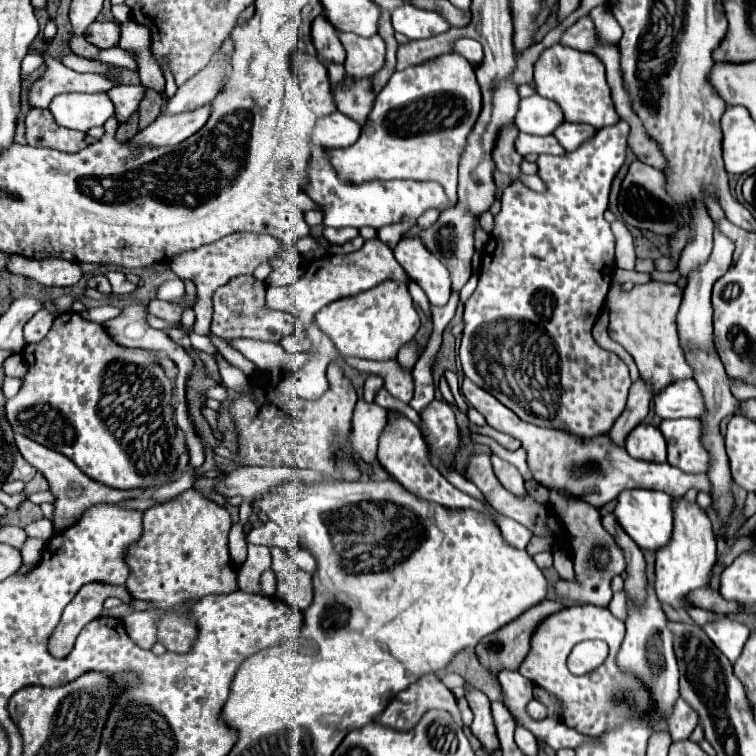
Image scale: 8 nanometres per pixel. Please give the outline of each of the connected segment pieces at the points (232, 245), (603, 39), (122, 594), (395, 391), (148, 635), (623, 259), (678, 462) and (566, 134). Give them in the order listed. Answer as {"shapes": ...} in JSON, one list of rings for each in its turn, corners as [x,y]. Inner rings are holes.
{"shapes":[[[[232,233],[216,243],[204,245],[200,249],[192,249],[188,253],[180,253],[170,261],[170,269],[180,277],[188,279],[196,285],[198,303],[196,303],[196,325],[192,327],[196,333],[206,335],[210,331],[210,317],[212,317],[212,293],[226,285],[228,279],[236,275],[250,275],[260,263],[282,255],[282,245],[278,239],[264,235],[264,233]]],[[[596,7],[590,11],[590,17],[596,23],[596,31],[598,31],[598,41],[600,43],[608,43],[608,45],[616,45],[622,37],[622,29],[620,25],[614,21],[612,13],[606,7]]],[[[88,583],[84,585],[70,605],[64,609],[58,629],[54,629],[48,651],[54,657],[66,657],[72,651],[72,645],[80,633],[80,629],[90,623],[92,619],[100,617],[102,605],[108,597],[117,597],[123,603],[131,603],[134,598],[128,593],[124,585],[115,586],[107,583]],[[100,591],[100,593],[98,593]]],[[[346,358],[346,362],[364,373],[386,373],[384,375],[384,387],[398,399],[402,399],[404,403],[410,403],[412,395],[414,395],[414,379],[412,373],[402,369],[400,363],[394,361],[372,361],[359,358]]],[[[142,611],[142,613],[130,613],[122,619],[126,633],[144,649],[150,649],[156,643],[156,621],[160,613],[158,611]]],[[[614,221],[612,223],[612,231],[616,237],[616,265],[622,269],[634,269],[634,245],[632,245],[632,235],[626,229],[626,225],[622,221]]],[[[664,419],[660,431],[668,447],[668,463],[684,473],[706,473],[710,457],[700,443],[700,419]]],[[[564,121],[564,125],[560,125],[560,129],[556,129],[556,133],[552,133],[552,135],[560,141],[560,145],[566,151],[574,151],[580,143],[584,143],[586,139],[590,139],[594,133],[596,133],[596,129],[592,125]]]]}

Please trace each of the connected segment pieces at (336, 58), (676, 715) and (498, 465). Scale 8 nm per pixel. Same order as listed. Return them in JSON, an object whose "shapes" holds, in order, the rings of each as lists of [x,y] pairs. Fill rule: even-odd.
{"shapes":[[[[316,17],[312,23],[312,43],[316,47],[318,57],[330,65],[330,63],[344,63],[344,47],[338,41],[338,31],[328,23],[326,17]]],[[[678,699],[668,717],[668,731],[672,735],[672,741],[688,739],[696,725],[698,725],[698,713],[684,699]]],[[[492,455],[492,465],[494,465],[494,473],[496,473],[498,481],[500,481],[512,495],[516,495],[518,499],[524,499],[526,491],[524,491],[524,479],[522,479],[520,471],[518,471],[514,465],[510,465],[508,461],[504,461],[504,459],[496,457],[496,455]]]]}

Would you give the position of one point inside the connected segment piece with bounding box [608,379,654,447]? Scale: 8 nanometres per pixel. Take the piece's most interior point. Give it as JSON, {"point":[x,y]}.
{"point":[640,396]}

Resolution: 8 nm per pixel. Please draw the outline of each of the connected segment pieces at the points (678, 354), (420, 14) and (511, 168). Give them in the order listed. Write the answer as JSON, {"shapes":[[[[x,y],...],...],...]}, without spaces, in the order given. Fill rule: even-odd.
{"shapes":[[[[650,281],[646,285],[634,285],[630,291],[622,291],[620,285],[612,285],[606,307],[608,307],[608,335],[620,343],[636,361],[640,377],[654,385],[656,393],[668,387],[676,379],[688,379],[694,375],[686,363],[684,351],[678,341],[676,311],[682,303],[682,291],[674,283]]],[[[402,5],[392,13],[392,27],[408,39],[428,39],[450,29],[448,21],[438,13],[412,5]]],[[[512,123],[512,125],[506,125],[504,129],[500,129],[500,133],[502,135],[496,139],[496,149],[492,153],[492,159],[502,173],[508,173],[508,177],[512,181],[518,181],[520,179],[520,161],[522,161],[522,155],[518,155],[514,149],[518,129]]]]}

